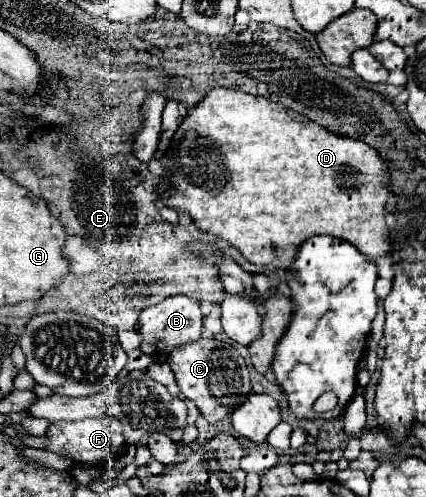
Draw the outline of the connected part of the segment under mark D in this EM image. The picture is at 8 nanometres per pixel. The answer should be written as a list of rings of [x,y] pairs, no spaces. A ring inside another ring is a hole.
[[[212,88],[190,112],[188,116],[182,118],[178,130],[174,132],[172,140],[170,140],[170,148],[164,152],[164,156],[160,158],[160,164],[166,170],[166,180],[170,184],[170,198],[166,200],[168,208],[174,208],[176,212],[186,212],[188,216],[192,216],[194,224],[220,238],[226,240],[230,246],[238,248],[244,258],[252,264],[258,266],[272,266],[272,268],[288,268],[294,260],[296,248],[308,238],[308,236],[316,236],[316,234],[328,234],[328,236],[336,236],[342,240],[348,240],[350,244],[354,244],[358,248],[358,252],[366,254],[368,260],[374,260],[378,256],[386,256],[390,252],[390,244],[386,242],[388,238],[388,226],[384,220],[386,214],[386,198],[390,194],[388,190],[388,174],[386,174],[386,164],[382,162],[382,158],[378,156],[378,152],[374,148],[370,148],[366,142],[358,140],[358,138],[350,138],[350,136],[340,136],[330,132],[328,128],[312,122],[310,118],[288,110],[264,96],[254,96],[254,94],[246,94],[242,90],[232,90],[232,88]]]

